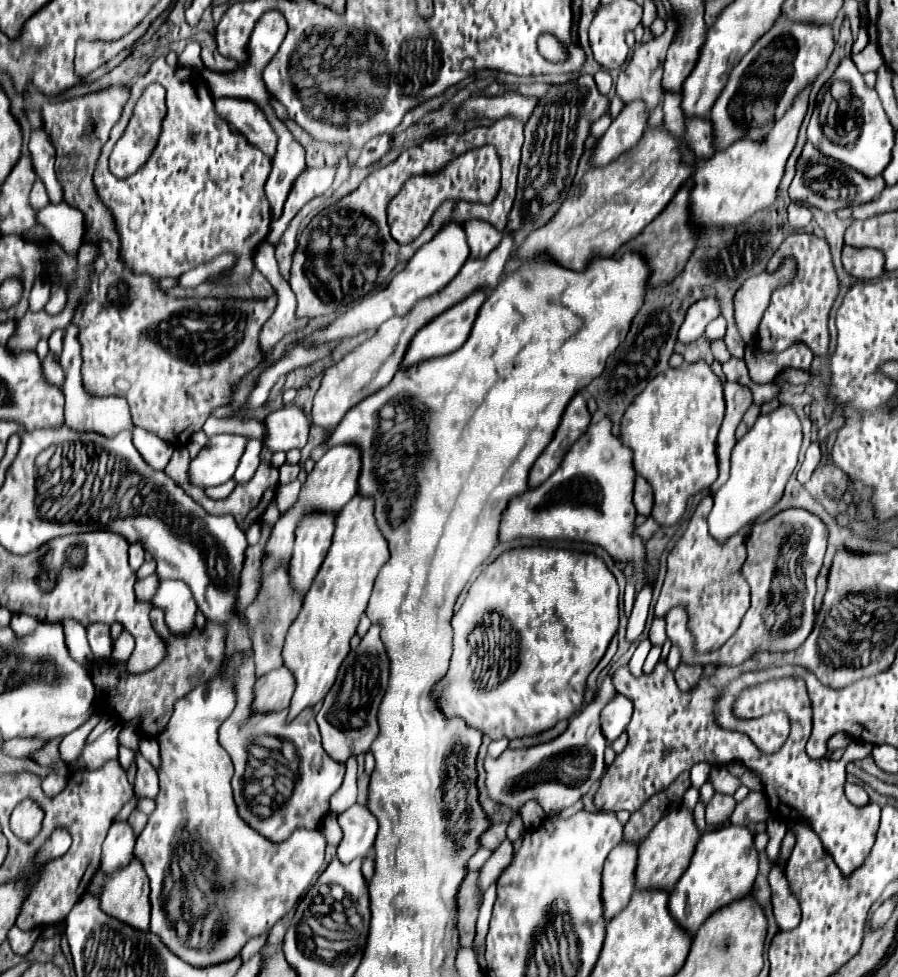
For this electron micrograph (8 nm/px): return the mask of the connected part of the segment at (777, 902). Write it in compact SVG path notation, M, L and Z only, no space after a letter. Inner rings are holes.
M773 866L769 874L769 884L773 890L773 912L781 930L793 930L801 920L801 909L795 894L789 888L783 868Z

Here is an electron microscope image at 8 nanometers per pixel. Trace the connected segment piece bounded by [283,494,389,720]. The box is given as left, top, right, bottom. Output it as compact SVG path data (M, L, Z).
M357 494L353 500L349 500L349 506L335 516L335 536L329 554L285 638L283 660L297 680L287 720L293 720L301 710L321 702L331 690L337 670L349 654L349 642L355 636L359 618L365 612L373 580L387 560L387 540L375 522L373 498Z

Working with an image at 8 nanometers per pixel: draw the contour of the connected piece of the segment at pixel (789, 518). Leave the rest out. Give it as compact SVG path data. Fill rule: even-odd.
M787 508L767 522L757 522L747 544L747 560L743 578L751 586L751 608L747 610L741 628L719 649L699 654L695 652L695 636L689 630L689 612L675 606L665 614L667 636L681 648L683 662L705 664L741 664L759 650L795 650L809 636L815 622L815 578L823 566L827 546L827 526L803 508Z

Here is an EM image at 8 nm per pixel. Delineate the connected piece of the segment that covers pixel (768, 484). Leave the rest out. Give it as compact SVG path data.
M781 404L773 412L757 418L753 428L733 446L731 476L713 496L715 504L709 514L709 532L715 540L725 542L779 502L785 484L797 466L799 448L801 422L789 404Z

